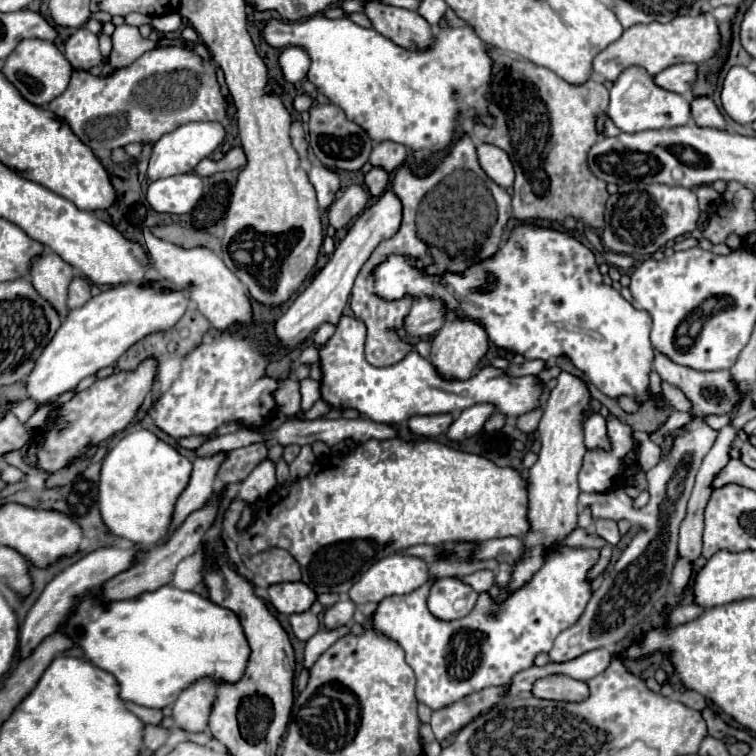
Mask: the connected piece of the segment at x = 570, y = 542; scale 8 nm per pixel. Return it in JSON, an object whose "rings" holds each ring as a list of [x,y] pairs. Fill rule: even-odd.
{"rings":[[[583,528],[573,530],[565,540],[565,546],[571,546],[571,548],[575,548],[575,546],[577,548],[601,548],[605,544],[607,542],[603,538],[599,538],[597,534],[591,534],[591,532],[583,530]]]}

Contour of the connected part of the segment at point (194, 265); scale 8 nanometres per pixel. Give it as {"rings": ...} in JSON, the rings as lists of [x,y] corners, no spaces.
{"rings":[[[143,230],[145,234],[145,248],[153,260],[153,268],[159,278],[173,282],[175,286],[187,286],[193,284],[187,290],[187,296],[197,302],[199,312],[211,322],[213,328],[217,330],[227,330],[233,324],[243,324],[251,322],[251,302],[245,294],[245,286],[241,280],[225,266],[225,262],[211,252],[209,248],[191,248],[185,250],[177,244],[165,242],[157,236],[151,234],[151,230]]]}

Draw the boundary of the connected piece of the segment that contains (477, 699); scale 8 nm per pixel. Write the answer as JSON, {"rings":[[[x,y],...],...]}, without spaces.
{"rings":[[[491,686],[491,688],[483,688],[479,692],[473,692],[461,700],[457,700],[457,704],[433,710],[431,716],[431,728],[433,734],[439,742],[443,742],[445,738],[449,738],[451,734],[455,734],[457,730],[461,730],[465,724],[469,724],[473,718],[477,718],[481,712],[489,710],[495,702],[499,702],[503,698],[507,686]]]}

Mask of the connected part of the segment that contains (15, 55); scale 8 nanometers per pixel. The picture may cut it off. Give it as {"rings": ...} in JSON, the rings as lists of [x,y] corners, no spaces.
{"rings":[[[23,40],[5,60],[3,66],[3,76],[19,90],[19,94],[35,104],[35,106],[47,106],[51,100],[55,100],[57,96],[61,96],[61,92],[65,92],[65,88],[69,86],[69,76],[73,72],[73,66],[69,64],[69,60],[59,52],[59,48],[51,42],[45,40]]]}

